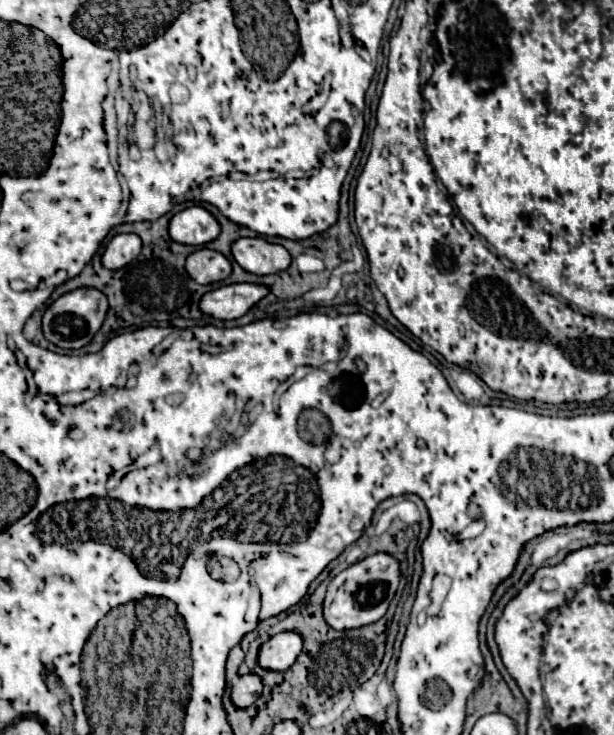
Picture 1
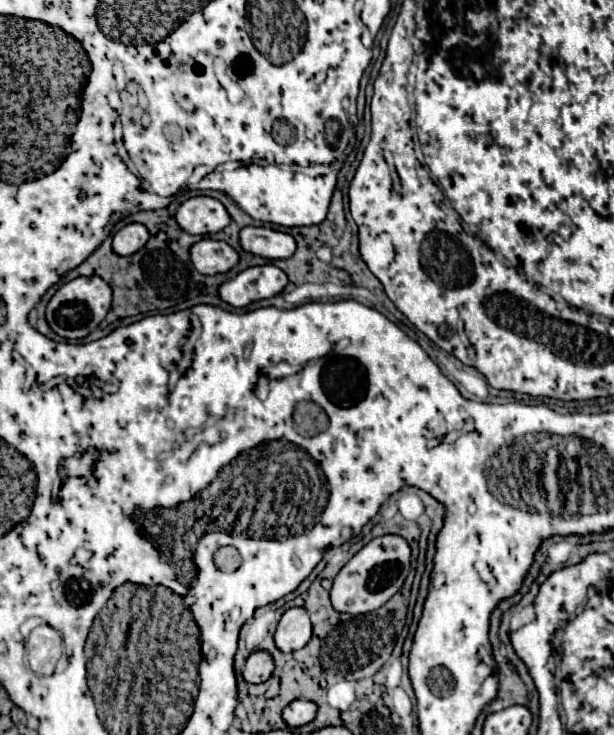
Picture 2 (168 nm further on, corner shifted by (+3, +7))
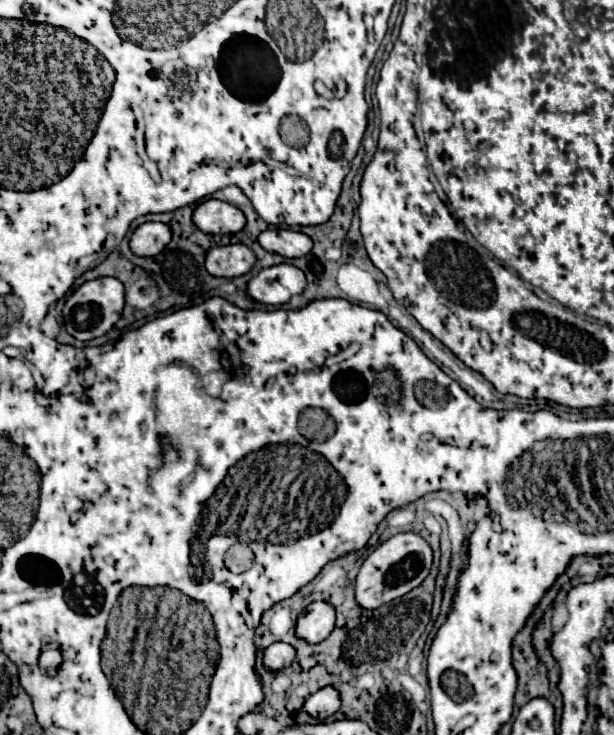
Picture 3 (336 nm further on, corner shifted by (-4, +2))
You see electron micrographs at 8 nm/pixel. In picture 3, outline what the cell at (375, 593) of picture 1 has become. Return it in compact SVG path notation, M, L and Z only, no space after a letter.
M398 533L388 541L380 543L362 563L356 577L356 601L362 609L378 609L378 605L390 603L396 597L406 595L410 589L418 587L428 575L432 565L430 545L416 533Z

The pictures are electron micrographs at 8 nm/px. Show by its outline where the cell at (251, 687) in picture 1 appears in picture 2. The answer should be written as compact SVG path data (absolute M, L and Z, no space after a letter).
M257 650L247 658L245 668L243 668L243 678L251 684L261 684L271 676L273 668L275 668L273 656L265 650Z

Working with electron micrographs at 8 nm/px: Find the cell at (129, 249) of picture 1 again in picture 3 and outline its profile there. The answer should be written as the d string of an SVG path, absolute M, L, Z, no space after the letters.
M144 223L130 237L130 249L138 257L158 255L170 243L170 227L166 223Z

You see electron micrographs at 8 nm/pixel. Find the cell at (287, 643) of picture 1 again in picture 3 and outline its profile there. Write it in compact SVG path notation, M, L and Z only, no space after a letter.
M316 601L310 603L298 617L296 623L296 637L314 645L318 641L324 641L332 629L334 629L334 607L324 603L324 601Z

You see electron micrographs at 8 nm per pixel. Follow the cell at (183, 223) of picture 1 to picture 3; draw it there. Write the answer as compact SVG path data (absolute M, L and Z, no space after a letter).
M208 199L200 203L192 213L192 221L198 229L210 235L238 233L246 223L244 213L238 207L218 199Z

